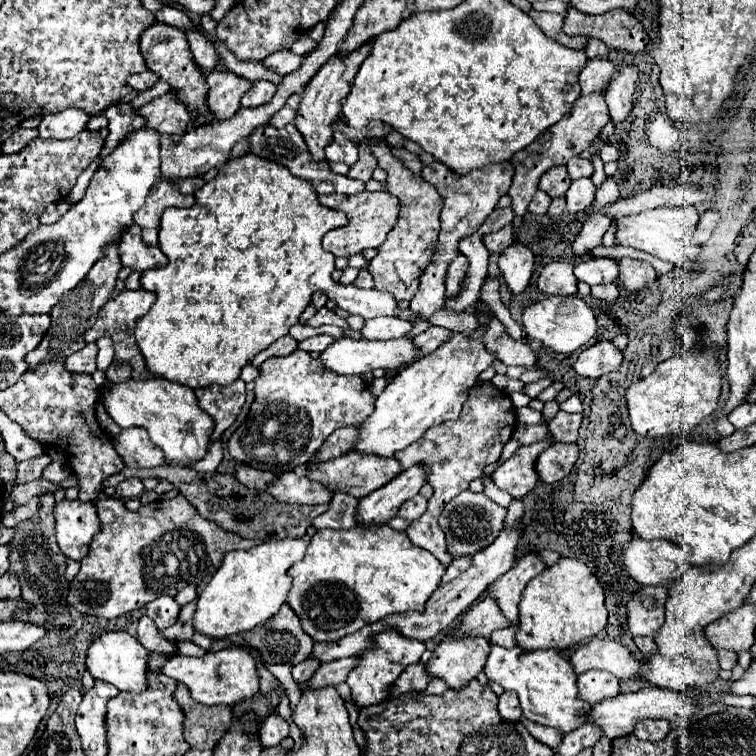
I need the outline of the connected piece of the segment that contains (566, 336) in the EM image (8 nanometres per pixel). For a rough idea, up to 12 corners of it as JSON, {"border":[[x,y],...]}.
{"border":[[576,294],[526,306],[530,340],[566,354],[596,334]]}

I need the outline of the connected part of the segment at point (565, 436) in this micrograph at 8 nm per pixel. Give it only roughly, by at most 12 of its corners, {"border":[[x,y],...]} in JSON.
{"border":[[560,410],[550,420],[554,442],[576,442],[582,414]]}

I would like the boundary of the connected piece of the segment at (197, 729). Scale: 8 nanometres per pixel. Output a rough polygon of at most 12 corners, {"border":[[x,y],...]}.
{"border":[[184,684],[176,702],[192,750],[212,750],[230,724],[232,706],[204,706]]}

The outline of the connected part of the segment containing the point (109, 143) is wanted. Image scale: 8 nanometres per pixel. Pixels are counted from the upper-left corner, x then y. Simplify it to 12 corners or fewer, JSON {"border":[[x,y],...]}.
{"border":[[130,102],[104,110],[110,136],[100,152],[108,156],[132,130],[146,124]]}

